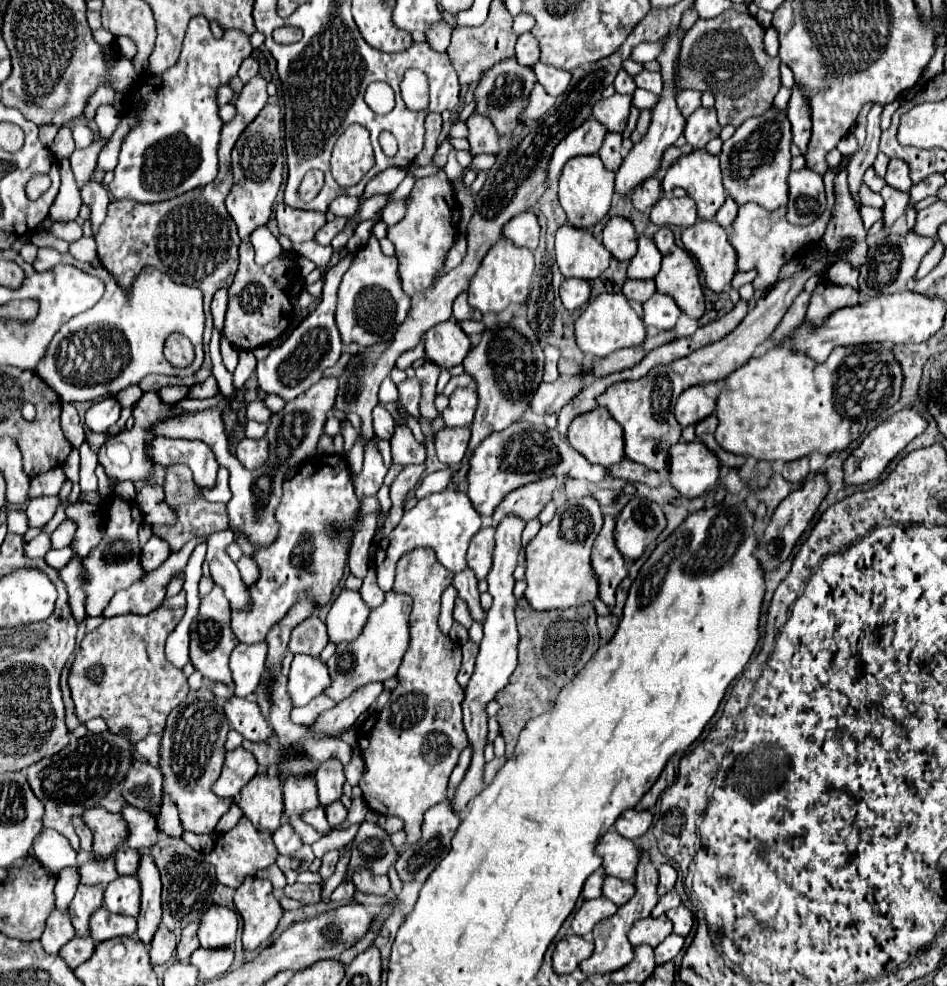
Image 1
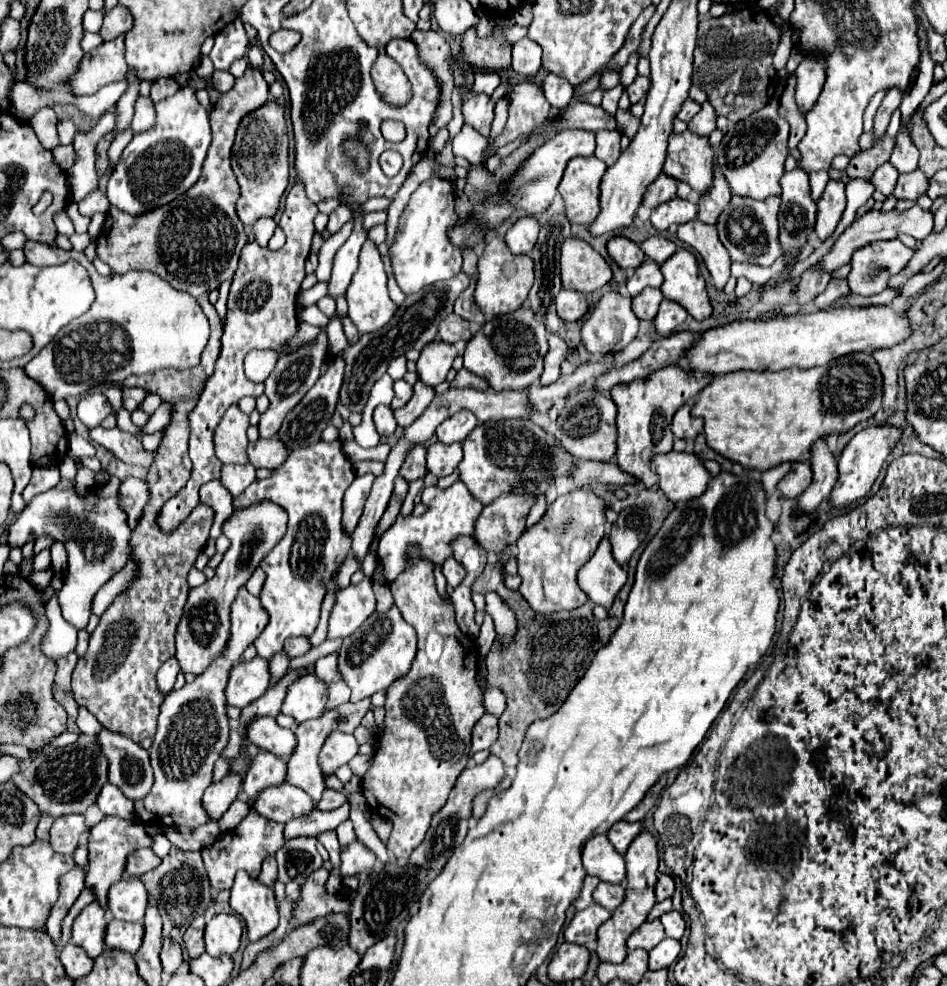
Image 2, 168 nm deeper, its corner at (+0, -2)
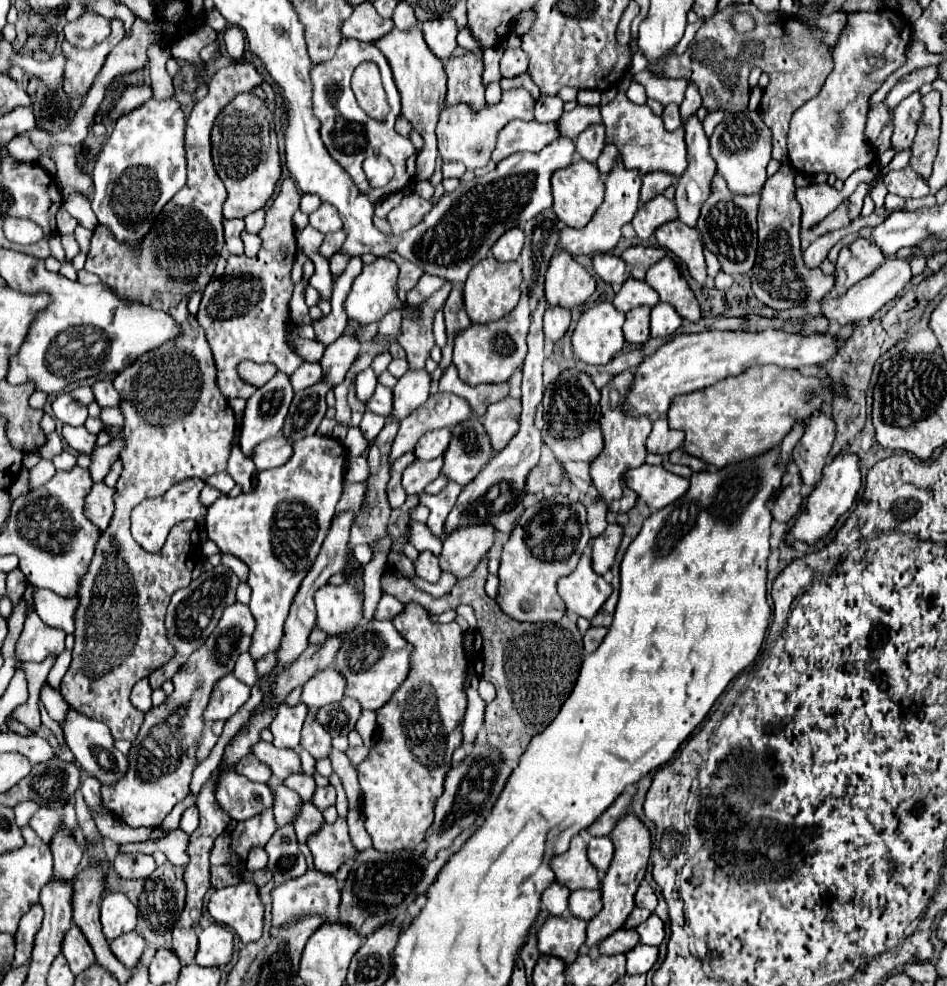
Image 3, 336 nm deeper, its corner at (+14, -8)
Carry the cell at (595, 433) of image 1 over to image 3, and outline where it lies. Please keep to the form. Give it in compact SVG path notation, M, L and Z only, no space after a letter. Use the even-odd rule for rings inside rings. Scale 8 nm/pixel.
M566 369L544 391L544 429L542 439L554 451L558 461L594 461L602 451L604 441L598 423L600 391L594 387L590 375L578 369Z

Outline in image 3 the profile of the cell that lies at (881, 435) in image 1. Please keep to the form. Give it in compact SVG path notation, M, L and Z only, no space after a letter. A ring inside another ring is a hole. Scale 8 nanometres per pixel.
M852 453L838 455L830 465L824 467L820 483L814 487L814 491L806 499L804 513L796 517L794 525L786 533L786 545L794 547L796 541L802 541L806 545L816 545L818 541L822 541L830 533L830 529L836 525L840 515L844 515L852 507L852 503L854 503L854 499L856 499L856 495L860 491L860 485L862 483L860 483L858 457L852 455Z

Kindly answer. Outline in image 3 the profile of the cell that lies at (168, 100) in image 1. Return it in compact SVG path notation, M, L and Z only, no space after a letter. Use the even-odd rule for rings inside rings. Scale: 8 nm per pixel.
M150 99L142 107L130 111L128 115L120 117L116 121L116 127L108 141L104 143L96 167L94 167L94 199L92 199L92 211L96 213L100 225L106 225L114 239L120 239L122 243L138 249L138 243L146 237L150 227L154 225L154 219L162 211L162 207L178 193L178 189L186 183L186 155L184 155L184 129L186 119L176 101L158 101Z

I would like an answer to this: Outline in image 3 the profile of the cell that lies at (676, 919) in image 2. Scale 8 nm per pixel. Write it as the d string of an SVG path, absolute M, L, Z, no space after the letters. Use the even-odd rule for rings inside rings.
M652 913L650 919L646 919L644 923L640 923L636 927L638 935L640 935L640 943L644 945L660 945L662 939L664 939L664 923Z

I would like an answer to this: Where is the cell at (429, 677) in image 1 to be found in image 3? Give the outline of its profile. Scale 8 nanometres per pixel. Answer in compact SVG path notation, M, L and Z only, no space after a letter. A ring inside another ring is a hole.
M408 603L406 609L392 619L392 623L398 633L414 645L412 669L394 697L376 711L380 737L370 749L368 757L358 765L358 781L364 795L362 811L366 817L366 831L370 833L374 849L378 851L414 849L426 839L426 831L434 821L436 801L444 791L444 777L450 771L452 751L462 743L462 719L466 711L466 657L460 625L454 621L446 625L432 623L428 619L428 611L424 611L418 603Z

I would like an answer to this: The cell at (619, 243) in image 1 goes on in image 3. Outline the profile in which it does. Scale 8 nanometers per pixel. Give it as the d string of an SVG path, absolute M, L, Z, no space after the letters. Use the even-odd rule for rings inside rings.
M596 253L592 257L592 269L606 283L624 283L626 279L626 263L610 253Z

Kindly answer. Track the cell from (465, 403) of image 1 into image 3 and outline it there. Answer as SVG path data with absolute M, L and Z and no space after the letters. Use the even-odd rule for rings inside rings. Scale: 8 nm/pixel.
M450 429L430 431L430 433L422 435L422 439L418 439L418 443L414 447L414 455L416 455L416 459L432 461L432 459L444 455L448 443L450 443Z

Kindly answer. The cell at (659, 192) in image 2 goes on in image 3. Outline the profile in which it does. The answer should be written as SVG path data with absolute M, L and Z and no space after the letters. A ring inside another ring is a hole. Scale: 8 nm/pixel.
M654 171L654 173L646 173L646 175L642 175L640 201L642 201L642 203L646 203L646 201L650 201L652 197L656 197L656 195L664 193L664 189L666 189L666 187L670 187L674 179L676 179L674 175L664 173L664 171L662 171L662 173L660 173L660 171Z

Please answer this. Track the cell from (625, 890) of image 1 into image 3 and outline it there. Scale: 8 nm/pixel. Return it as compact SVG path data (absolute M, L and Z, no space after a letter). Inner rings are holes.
M598 889L572 891L568 903L570 903L570 913L574 917L586 919L586 921L590 921L598 913L598 909L602 909L602 897L600 897Z

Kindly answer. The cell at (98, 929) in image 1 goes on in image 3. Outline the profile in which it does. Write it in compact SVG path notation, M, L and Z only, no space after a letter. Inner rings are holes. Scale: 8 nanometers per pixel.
M130 931L130 933L126 933L126 935L118 937L118 939L114 939L114 941L110 943L110 949L112 949L112 953L118 957L118 961L122 961L126 967L134 969L134 967L138 967L138 963L142 963L142 959L144 959L146 941L144 941L138 933Z

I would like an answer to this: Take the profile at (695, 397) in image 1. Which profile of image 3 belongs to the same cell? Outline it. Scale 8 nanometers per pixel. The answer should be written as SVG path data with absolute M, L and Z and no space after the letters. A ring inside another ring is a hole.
M660 417L654 421L654 427L652 427L652 433L646 441L646 449L648 453L658 453L658 455L668 455L670 451L682 447L684 443L684 435L682 431L672 431L668 427L668 421L666 417Z

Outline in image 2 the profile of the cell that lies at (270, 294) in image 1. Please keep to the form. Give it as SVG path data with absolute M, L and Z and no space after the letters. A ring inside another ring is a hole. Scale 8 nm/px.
M294 183L290 193L284 201L284 211L280 217L280 227L286 233L286 245L278 251L262 249L256 243L248 243L242 249L238 271L234 273L230 295L228 295L228 317L224 325L222 335L222 351L216 361L216 369L202 395L198 405L188 417L190 425L190 459L192 459L192 477L186 483L184 489L176 497L172 497L160 511L158 523L160 527L170 533L180 521L188 517L188 513L200 503L198 489L200 485L220 479L220 467L214 453L214 429L218 427L218 421L226 413L226 409L234 403L238 403L242 397L260 397L264 393L264 385L252 383L242 371L242 359L252 349L276 349L280 351L288 339L298 329L296 319L296 297L300 291L300 283L304 279L304 263L312 247L312 239L316 235L314 229L314 217L318 215L318 207L306 197L304 187L300 183Z

